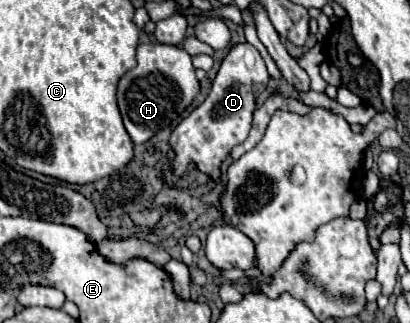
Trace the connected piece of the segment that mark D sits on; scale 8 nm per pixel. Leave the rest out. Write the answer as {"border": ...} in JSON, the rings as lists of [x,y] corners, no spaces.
{"border":[[[246,43],[238,44],[230,49],[224,57],[216,79],[212,81],[212,89],[202,105],[198,105],[180,125],[172,131],[168,143],[174,151],[170,161],[170,171],[180,177],[188,163],[196,163],[196,167],[212,177],[216,183],[220,181],[222,161],[230,155],[232,147],[242,143],[252,129],[252,115],[256,109],[258,95],[266,89],[270,75],[264,59],[258,50]]]}

